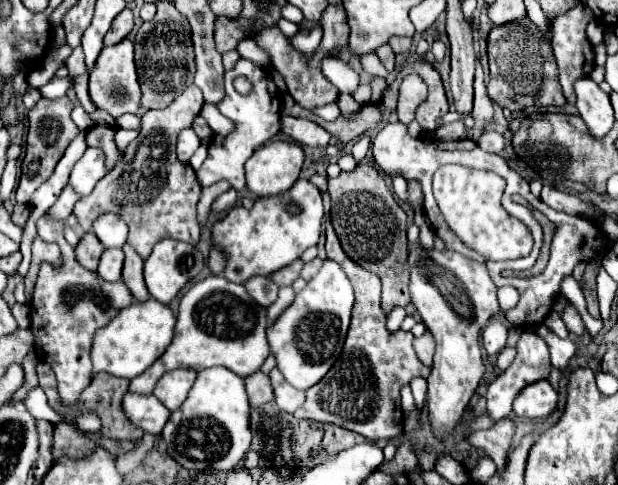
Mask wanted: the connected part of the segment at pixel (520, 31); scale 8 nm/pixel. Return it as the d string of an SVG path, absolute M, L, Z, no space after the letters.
M528 16L494 26L488 34L488 64L490 82L488 96L500 106L524 108L524 106L562 106L566 98L558 82L558 64L546 32L542 32Z

